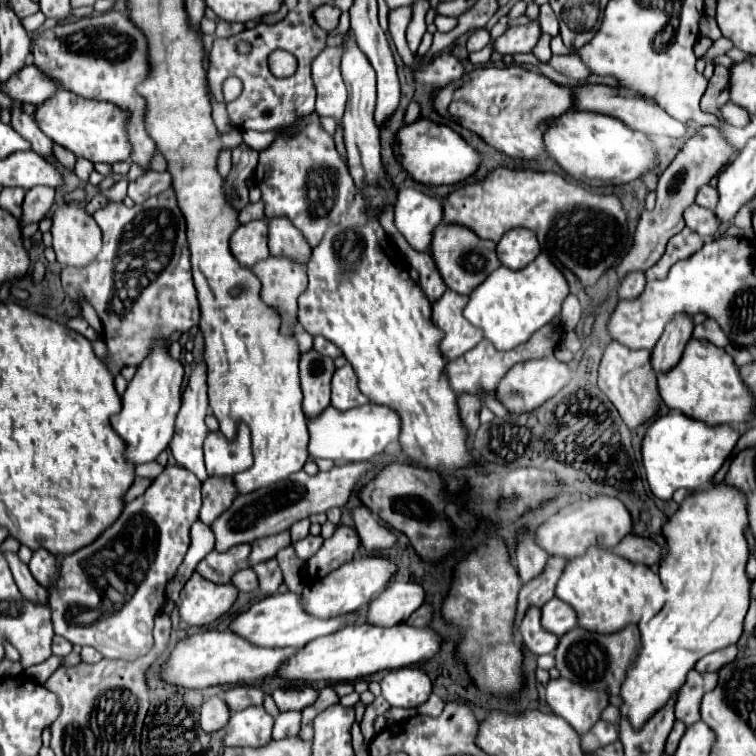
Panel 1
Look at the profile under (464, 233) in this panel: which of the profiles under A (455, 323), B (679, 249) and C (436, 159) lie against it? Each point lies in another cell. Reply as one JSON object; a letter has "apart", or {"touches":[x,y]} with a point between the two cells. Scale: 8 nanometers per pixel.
{"A":{"touches":[457,293]},"B":"apart","C":"apart"}

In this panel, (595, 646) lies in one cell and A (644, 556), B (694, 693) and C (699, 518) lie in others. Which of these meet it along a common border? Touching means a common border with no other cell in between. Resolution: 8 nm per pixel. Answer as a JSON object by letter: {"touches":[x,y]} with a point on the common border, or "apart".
{"A":"apart","B":"apart","C":{"touches":[631,659]}}

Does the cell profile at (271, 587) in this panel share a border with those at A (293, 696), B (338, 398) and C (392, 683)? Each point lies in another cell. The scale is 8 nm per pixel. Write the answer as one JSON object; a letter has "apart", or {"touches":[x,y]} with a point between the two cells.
{"A":"apart","B":"apart","C":"apart"}

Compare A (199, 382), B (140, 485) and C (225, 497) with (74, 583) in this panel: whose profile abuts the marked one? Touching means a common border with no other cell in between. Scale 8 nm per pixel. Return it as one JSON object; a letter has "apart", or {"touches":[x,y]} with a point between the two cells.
{"A":{"touches":[190,471]},"B":{"touches":[140,494]},"C":{"touches":[202,500]}}

